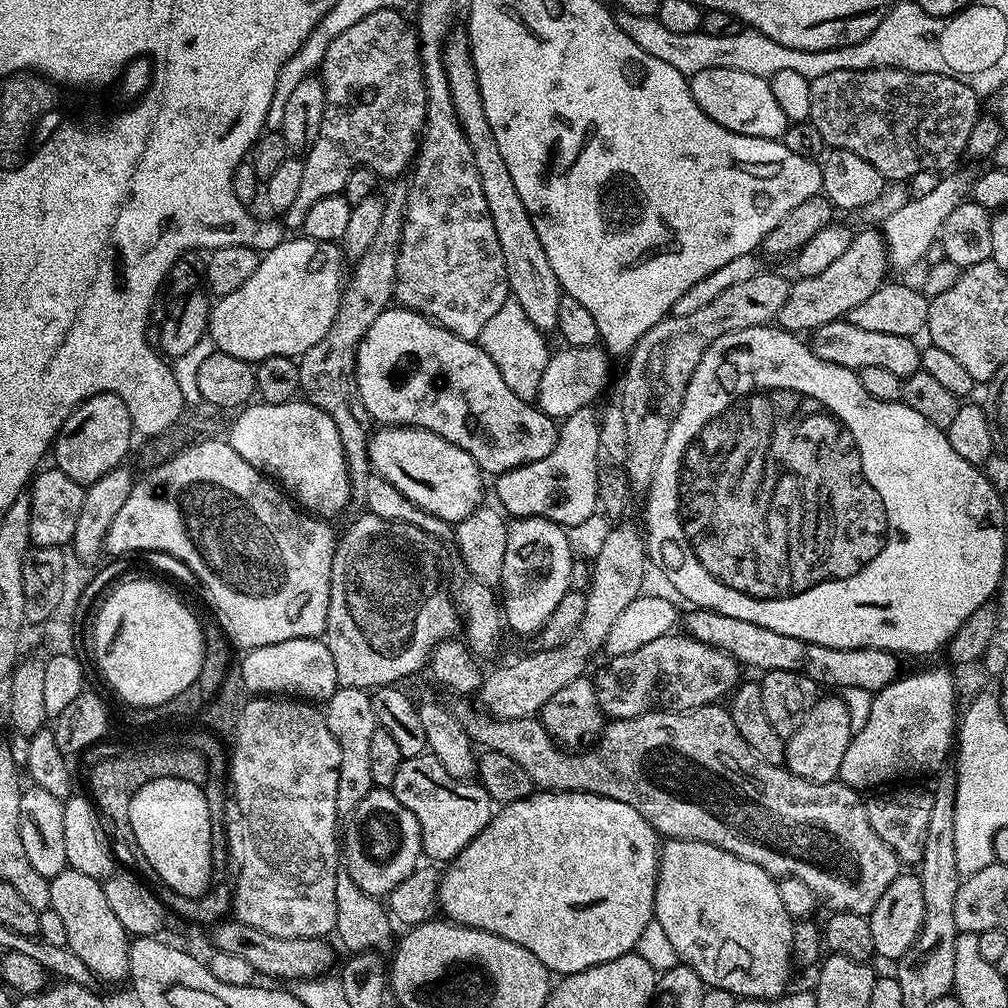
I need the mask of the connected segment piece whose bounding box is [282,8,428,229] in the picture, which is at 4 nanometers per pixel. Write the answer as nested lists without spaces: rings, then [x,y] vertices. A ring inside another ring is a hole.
[[[395,8],[366,14],[362,22],[354,22],[350,30],[342,30],[342,34],[330,42],[324,54],[324,63],[318,69],[318,75],[324,82],[322,122],[311,148],[307,149],[303,157],[302,190],[298,190],[298,198],[290,202],[290,210],[282,214],[285,229],[295,224],[297,227],[303,222],[306,210],[310,210],[314,202],[327,196],[341,195],[349,172],[355,172],[357,168],[368,168],[380,178],[400,178],[415,161],[422,140],[428,103],[424,75],[420,69],[420,39],[416,36],[413,21],[409,17],[407,20],[404,14]],[[356,72],[360,72],[361,80],[356,80]]]

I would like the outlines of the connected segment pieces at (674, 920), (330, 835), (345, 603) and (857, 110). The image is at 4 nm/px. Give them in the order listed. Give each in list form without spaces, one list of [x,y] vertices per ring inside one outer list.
[[[665,839],[660,849],[660,863],[656,865],[656,911],[654,920],[655,923],[662,926],[662,930],[666,930],[667,936],[670,937],[670,943],[674,945],[674,950],[680,956],[681,961],[689,964],[704,979],[708,988],[726,990],[737,998],[745,1000],[777,1000],[789,991],[790,985],[788,983],[792,980],[792,968],[794,969],[794,953],[792,951],[794,934],[796,933],[794,919],[790,913],[786,912],[786,908],[782,904],[777,877],[772,876],[766,870],[762,870],[762,866],[758,866],[754,862],[746,862],[742,858],[738,858],[718,846],[710,846],[706,842]]]
[[[252,698],[242,710],[240,724],[236,727],[234,741],[236,749],[230,752],[230,788],[236,791],[236,804],[244,815],[244,824],[248,827],[248,836],[252,839],[252,848],[244,852],[244,865],[240,868],[240,877],[234,880],[234,916],[246,926],[254,926],[274,938],[328,938],[336,930],[336,907],[334,906],[334,886],[338,871],[338,828],[336,832],[336,799],[338,798],[338,766],[340,751],[330,726],[326,726],[323,711],[315,703],[299,698]]]
[[[369,511],[363,515],[336,543],[330,574],[328,617],[322,639],[334,657],[339,687],[375,690],[404,682],[400,680],[414,675],[420,667],[424,668],[434,648],[443,640],[453,639],[461,631],[462,620],[453,597],[446,591],[445,585],[444,588],[440,585],[440,568],[436,565],[436,556],[432,553],[433,541],[428,533],[413,524],[378,518]]]
[[[867,68],[866,70],[833,70],[830,74],[822,74],[822,78],[812,81],[812,89],[810,90],[810,114],[808,120],[816,129],[818,134],[822,134],[825,145],[829,149],[841,148],[842,150],[851,150],[852,153],[866,158],[866,162],[870,162],[870,166],[874,166],[874,170],[878,170],[878,174],[884,176],[888,182],[907,182],[912,179],[914,174],[918,174],[922,170],[930,170],[931,172],[943,173],[945,170],[951,169],[952,164],[959,156],[965,155],[964,147],[966,146],[966,138],[970,138],[970,130],[974,130],[976,121],[982,115],[981,97],[976,95],[976,91],[969,84],[963,84],[958,78],[947,76],[946,74],[930,74],[929,72],[907,72],[905,68]]]

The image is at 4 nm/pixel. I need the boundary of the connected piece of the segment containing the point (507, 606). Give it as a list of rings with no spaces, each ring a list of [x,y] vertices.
[[[521,516],[513,519],[508,525],[506,534],[506,562],[502,562],[502,578],[499,587],[502,592],[502,616],[516,632],[531,637],[543,630],[544,624],[554,614],[558,602],[568,591],[572,580],[572,548],[568,545],[569,533],[561,525],[537,516]]]

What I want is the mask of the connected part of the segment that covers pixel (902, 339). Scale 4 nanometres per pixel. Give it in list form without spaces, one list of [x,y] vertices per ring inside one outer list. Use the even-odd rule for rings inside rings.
[[[838,319],[829,324],[822,325],[811,333],[810,347],[814,354],[818,354],[818,358],[822,358],[826,362],[834,362],[838,366],[846,366],[853,370],[859,370],[866,366],[883,366],[886,370],[890,370],[893,374],[899,376],[913,376],[914,373],[921,371],[920,353],[921,345],[916,345],[917,341],[910,336],[899,336],[898,334],[882,334],[875,330],[862,330],[859,326],[854,326],[848,319]]]

